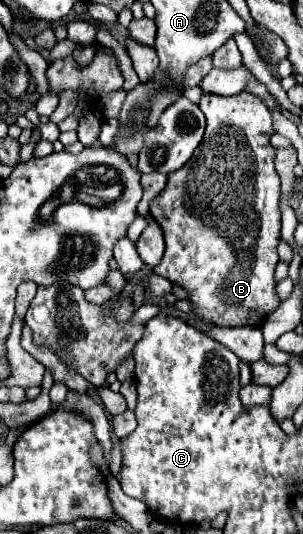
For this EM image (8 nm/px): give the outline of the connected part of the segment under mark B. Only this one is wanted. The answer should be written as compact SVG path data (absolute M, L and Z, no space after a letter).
M203 92L199 108L207 118L203 144L179 172L171 172L165 190L151 202L151 216L165 236L165 256L153 272L187 290L193 312L199 318L217 326L247 326L251 312L259 312L259 316L267 318L281 304L275 292L275 266L279 262L277 242L281 232L281 212L277 204L281 182L273 168L273 146L269 144L269 136L275 132L273 120L263 100L249 92L235 96Z

